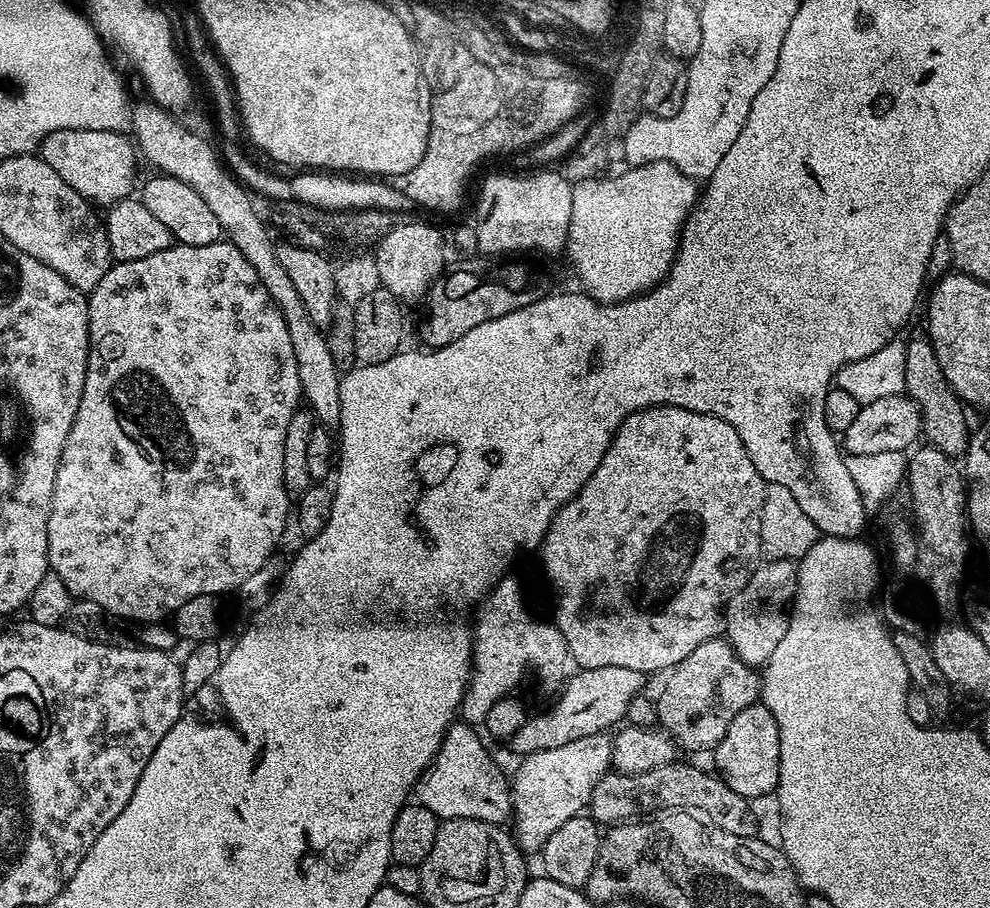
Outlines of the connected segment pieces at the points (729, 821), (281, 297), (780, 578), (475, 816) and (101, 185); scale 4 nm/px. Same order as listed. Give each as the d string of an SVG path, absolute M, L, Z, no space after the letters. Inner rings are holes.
M673 762L665 768L643 772L640 776L625 776L615 770L609 771L598 782L592 795L592 819L601 826L615 826L633 819L637 814L648 814L653 810L691 810L707 818L725 834L734 834L747 840L757 835L756 812L748 805L751 804L749 797L738 794L738 790L730 790L730 786L726 786L726 782L711 771L703 772L700 768L692 769L690 765L680 763Z
M280 272L278 278L280 280L263 279L263 285L286 322L290 342L293 343L295 362L298 365L301 397L311 410L313 417L323 427L337 427L341 418L341 377L332 360L332 355L330 355L328 341L323 333L320 334L321 329L310 322L308 311L302 305L302 300L299 298L290 276L285 272Z
M769 560L761 563L742 586L738 594L729 600L726 609L726 639L733 650L754 669L767 665L768 659L778 650L778 642L788 629L790 601L796 590L797 565L791 560Z
M454 722L449 726L432 763L415 782L415 799L441 821L485 820L488 824L507 825L512 818L509 777L500 773L487 746L480 741L481 733L472 728L475 727L468 722Z
M67 128L47 136L38 149L38 156L58 172L67 186L73 187L89 202L111 206L133 195L138 148L123 132Z

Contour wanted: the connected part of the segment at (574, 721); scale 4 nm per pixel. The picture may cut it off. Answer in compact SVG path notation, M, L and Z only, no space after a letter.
M602 666L577 671L576 675L563 685L561 692L564 693L561 694L556 709L553 712L540 712L537 716L536 713L529 715L518 734L512 736L510 747L517 752L517 757L523 758L531 752L566 746L566 742L574 742L578 738L607 733L621 723L619 720L624 715L629 715L632 700L645 691L644 680L645 673L626 670L626 666Z

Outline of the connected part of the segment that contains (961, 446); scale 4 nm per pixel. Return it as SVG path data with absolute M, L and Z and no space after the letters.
M920 336L914 337L912 341L909 339L904 345L906 350L904 392L920 408L920 430L923 439L931 447L942 450L942 454L960 458L968 448L968 420L964 417L966 408L956 396L950 382L946 382L946 374L942 374L942 366L938 366L938 358L931 340Z

